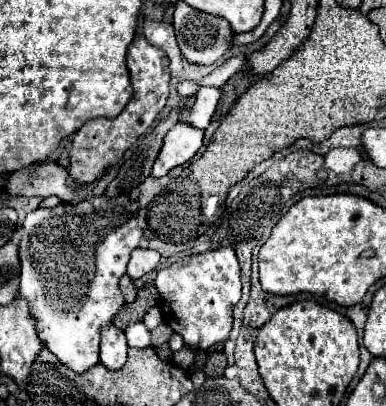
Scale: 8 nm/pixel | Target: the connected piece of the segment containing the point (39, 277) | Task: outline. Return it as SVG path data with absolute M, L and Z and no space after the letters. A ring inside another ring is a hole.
M91 195L91 197L85 197L83 201L77 201L77 203L59 203L55 207L45 207L45 209L39 207L33 213L29 213L21 223L21 241L19 241L21 271L19 271L19 293L17 293L17 297L27 301L29 315L35 319L35 331L37 331L41 343L45 345L45 349L51 351L59 359L59 363L63 363L65 367L69 367L71 371L77 371L77 373L85 373L89 367L99 363L101 329L113 321L113 317L117 315L117 311L125 303L121 289L119 289L119 279L125 273L127 263L129 263L129 259L125 259L125 203L129 203L127 195L119 195L119 197L111 197L111 199L105 199L105 195L99 195L99 197Z

